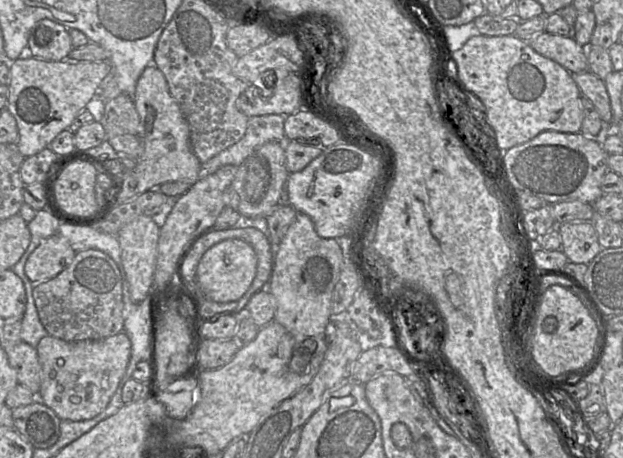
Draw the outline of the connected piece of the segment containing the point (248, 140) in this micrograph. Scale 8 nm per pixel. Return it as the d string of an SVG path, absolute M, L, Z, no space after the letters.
M268 114L249 117L244 136L202 164L202 176L214 173L224 165L239 166L256 149L267 142L284 142L284 122L287 116Z

